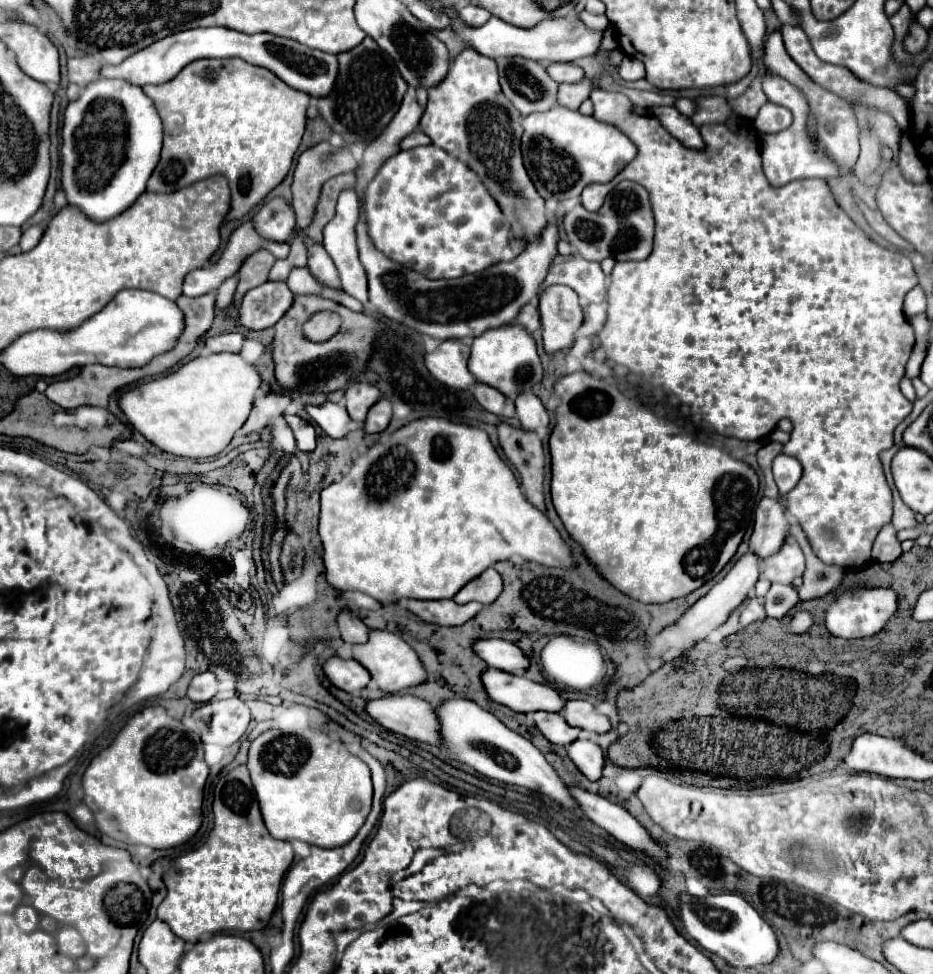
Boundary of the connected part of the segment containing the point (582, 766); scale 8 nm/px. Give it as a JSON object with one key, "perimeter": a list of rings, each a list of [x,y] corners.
{"perimeter":[[[579,738],[579,740],[575,740],[573,744],[567,746],[567,754],[583,776],[587,776],[589,780],[599,780],[601,778],[605,754],[595,742]]]}

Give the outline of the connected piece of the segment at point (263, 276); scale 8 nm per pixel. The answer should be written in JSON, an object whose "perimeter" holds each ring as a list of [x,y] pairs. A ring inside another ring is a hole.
{"perimeter":[[[261,250],[261,252],[253,254],[253,258],[243,262],[243,266],[239,270],[239,284],[237,284],[237,290],[235,290],[233,306],[241,304],[243,294],[247,290],[251,290],[251,288],[255,288],[255,286],[259,286],[267,280],[267,274],[269,274],[273,264],[275,264],[275,258],[267,250]]]}

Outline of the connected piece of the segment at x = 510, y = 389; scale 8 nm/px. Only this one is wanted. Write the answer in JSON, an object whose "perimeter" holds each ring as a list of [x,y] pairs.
{"perimeter":[[[501,326],[477,336],[471,344],[469,370],[477,382],[497,388],[511,400],[515,400],[517,394],[529,392],[543,378],[535,340],[527,330],[521,330],[521,326]]]}

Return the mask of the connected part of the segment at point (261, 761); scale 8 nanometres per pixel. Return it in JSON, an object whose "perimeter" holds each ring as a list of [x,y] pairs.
{"perimeter":[[[267,730],[251,742],[247,766],[263,820],[273,838],[337,848],[357,834],[371,810],[369,768],[341,740],[333,740],[325,732],[307,730],[303,736],[289,736]]]}

